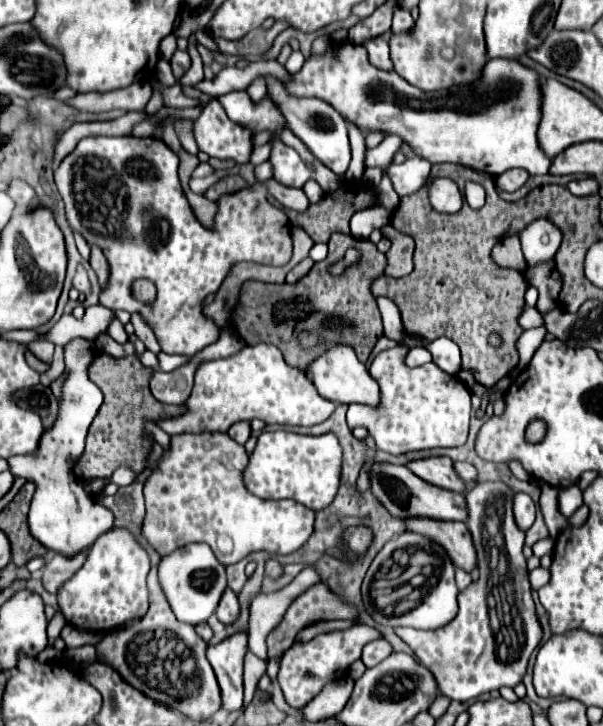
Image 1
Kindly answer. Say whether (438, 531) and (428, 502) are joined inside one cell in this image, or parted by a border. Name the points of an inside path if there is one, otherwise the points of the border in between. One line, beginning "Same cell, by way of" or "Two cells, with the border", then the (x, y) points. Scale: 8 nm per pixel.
Two cells, with the border (400, 520), (409, 518), (425, 518), (447, 520), (448, 522), (460, 521), (466, 523)

